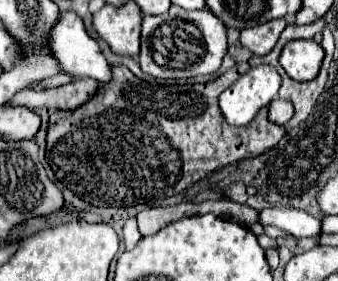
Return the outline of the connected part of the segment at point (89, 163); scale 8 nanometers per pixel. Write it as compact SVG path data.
M242 62L242 64L236 64L234 68L230 68L228 72L224 72L222 76L218 76L216 80L208 82L208 84L170 84L170 86L164 86L164 84L146 84L144 80L136 78L126 66L114 66L112 68L112 80L108 84L102 84L102 92L98 90L98 94L86 102L84 106L80 106L80 110L74 110L74 112L66 112L66 110L58 110L50 116L50 126L48 126L48 150L46 150L46 158L48 158L48 164L50 168L54 170L56 178L66 186L70 188L78 198L82 198L84 202L88 202L90 206L114 206L114 208L120 208L120 206L134 206L134 204L154 204L166 196L176 196L178 192L182 192L184 188L188 188L190 184L206 178L210 172L214 170L220 170L222 166L228 166L240 158L252 158L252 156L258 156L262 152L266 152L268 148L272 148L274 144L278 144L282 140L282 136L286 134L286 130L282 126L276 126L274 122L268 120L268 110L262 110L262 114L258 114L248 126L230 126L224 116L222 116L222 110L218 106L218 96L224 92L224 88L228 88L232 82L236 82L236 78L244 72L250 70L250 64L248 62Z

